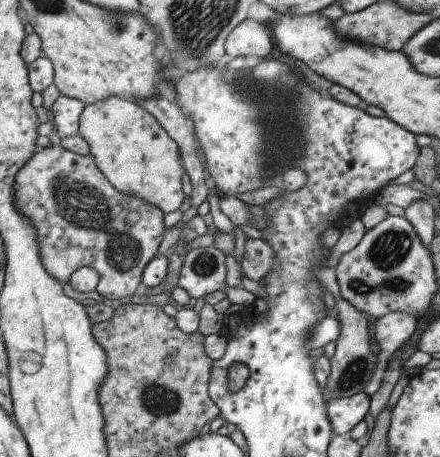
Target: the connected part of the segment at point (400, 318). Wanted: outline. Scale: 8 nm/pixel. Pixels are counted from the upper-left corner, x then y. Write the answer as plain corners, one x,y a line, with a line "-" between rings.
389,312
385,316
376,318
372,338
375,338
379,350
375,356
373,376
363,390
368,399
379,390
382,375
386,370
387,358
410,338
417,326
417,318
405,312

